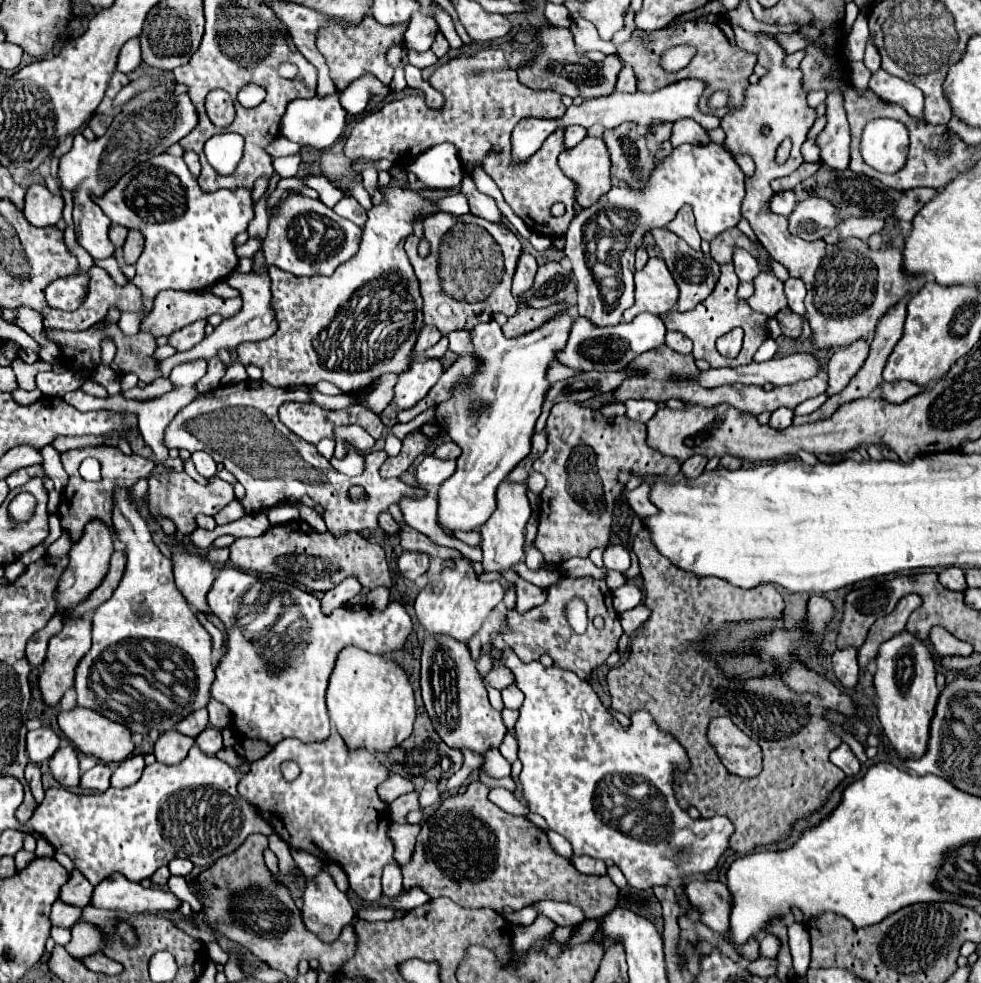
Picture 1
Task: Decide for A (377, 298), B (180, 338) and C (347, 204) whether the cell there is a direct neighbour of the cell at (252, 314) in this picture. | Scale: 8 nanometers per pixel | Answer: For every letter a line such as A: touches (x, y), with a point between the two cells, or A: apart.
A: touches (274, 313)
B: touches (192, 347)
C: apart

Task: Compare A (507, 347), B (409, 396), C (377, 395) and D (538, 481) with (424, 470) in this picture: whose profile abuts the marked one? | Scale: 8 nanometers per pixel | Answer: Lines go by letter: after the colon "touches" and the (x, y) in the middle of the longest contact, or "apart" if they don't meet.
A: touches (451, 475)
B: apart
C: apart
D: apart

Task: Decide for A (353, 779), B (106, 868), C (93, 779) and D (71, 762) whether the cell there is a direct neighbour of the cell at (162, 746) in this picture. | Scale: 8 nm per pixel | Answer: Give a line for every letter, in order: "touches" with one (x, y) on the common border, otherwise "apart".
A: apart
B: touches (174, 764)
C: apart
D: apart

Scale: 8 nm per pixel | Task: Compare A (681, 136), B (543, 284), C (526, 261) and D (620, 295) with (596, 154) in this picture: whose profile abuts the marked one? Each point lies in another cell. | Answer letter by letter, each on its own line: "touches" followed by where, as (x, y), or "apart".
A: apart
B: apart
C: apart
D: touches (599, 197)

